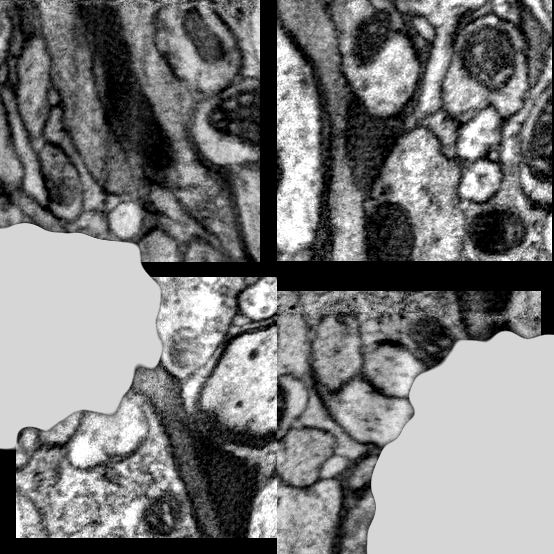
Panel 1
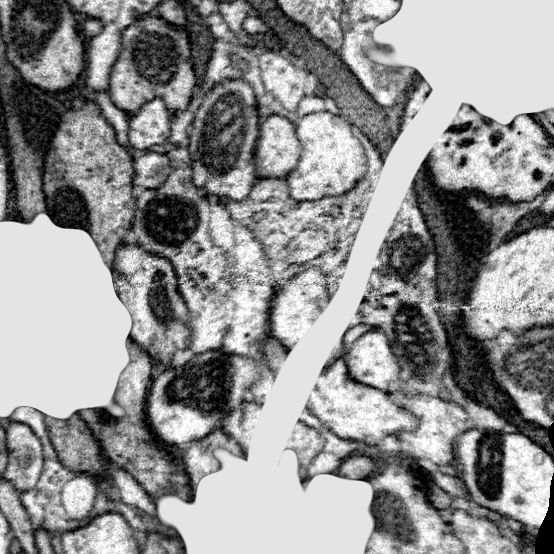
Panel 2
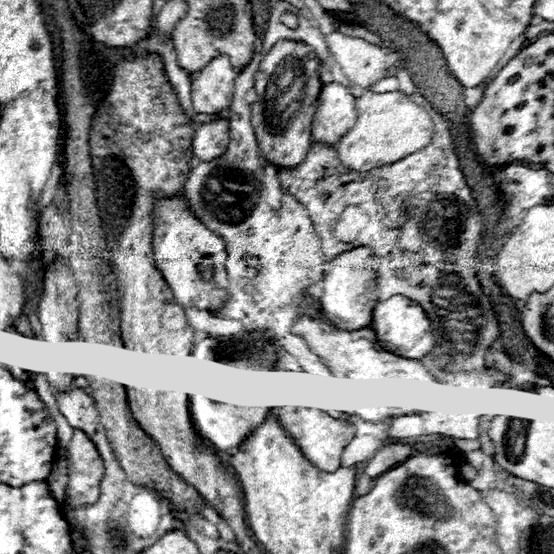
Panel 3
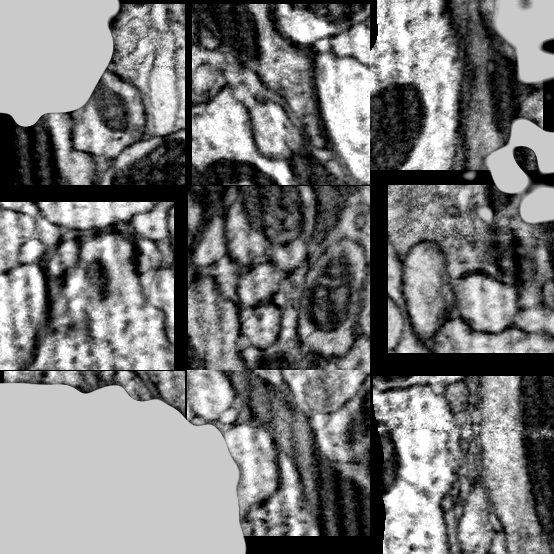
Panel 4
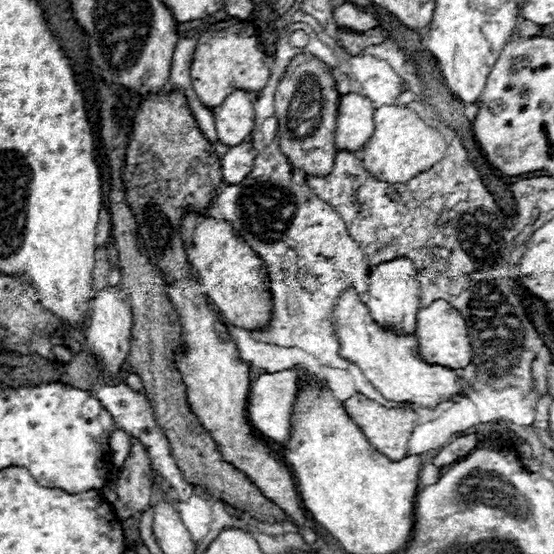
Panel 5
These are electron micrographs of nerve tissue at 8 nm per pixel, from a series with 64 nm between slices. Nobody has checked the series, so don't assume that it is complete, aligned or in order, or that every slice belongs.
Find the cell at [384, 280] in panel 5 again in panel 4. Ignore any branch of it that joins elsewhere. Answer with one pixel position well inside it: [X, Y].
[429, 293]

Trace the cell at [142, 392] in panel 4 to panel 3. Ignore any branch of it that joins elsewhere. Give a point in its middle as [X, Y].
[86, 464]

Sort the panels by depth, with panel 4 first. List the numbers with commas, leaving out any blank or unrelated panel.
4, 1, 2, 3, 5

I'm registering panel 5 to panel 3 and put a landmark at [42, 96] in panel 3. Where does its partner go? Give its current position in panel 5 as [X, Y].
[77, 155]

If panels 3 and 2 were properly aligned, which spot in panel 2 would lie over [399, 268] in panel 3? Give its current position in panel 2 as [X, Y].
[369, 297]

